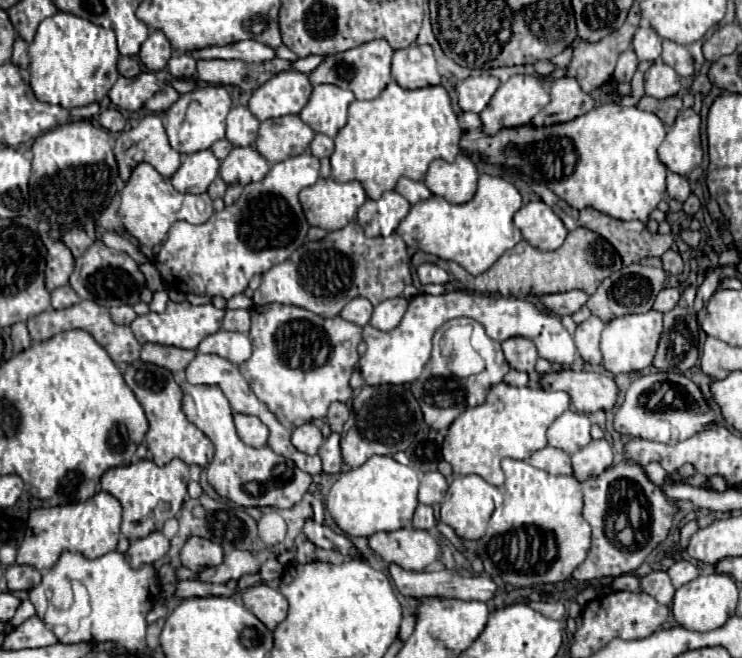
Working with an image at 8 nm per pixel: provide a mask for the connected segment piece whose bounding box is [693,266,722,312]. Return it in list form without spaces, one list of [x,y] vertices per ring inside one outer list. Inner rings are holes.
[[[718,266],[713,272],[706,276],[706,279],[698,288],[693,307],[696,312],[704,308],[705,301],[708,301],[719,288],[721,272],[722,267]]]

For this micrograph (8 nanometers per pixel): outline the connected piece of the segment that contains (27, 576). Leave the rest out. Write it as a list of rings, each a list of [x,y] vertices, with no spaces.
[[[13,564],[5,570],[5,578],[9,584],[9,590],[31,590],[41,582],[41,572],[37,568],[31,568],[27,564]]]

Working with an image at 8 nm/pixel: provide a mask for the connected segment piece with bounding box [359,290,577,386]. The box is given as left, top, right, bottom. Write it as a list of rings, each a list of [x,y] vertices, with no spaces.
[[[453,290],[453,292],[445,292],[441,296],[429,296],[429,294],[417,294],[411,302],[409,308],[401,320],[401,324],[395,330],[389,332],[381,332],[375,330],[373,326],[365,326],[363,330],[363,342],[367,344],[365,354],[359,360],[361,366],[361,374],[365,384],[369,386],[377,386],[377,384],[407,384],[407,382],[415,382],[429,356],[433,350],[433,334],[447,322],[459,316],[469,316],[473,320],[477,320],[479,324],[483,324],[487,336],[491,336],[497,342],[521,336],[521,338],[529,338],[537,350],[539,356],[559,364],[559,366],[571,366],[577,354],[573,336],[565,330],[565,326],[561,324],[561,318],[547,312],[547,310],[539,310],[535,304],[515,298],[515,296],[491,296],[491,294],[479,294],[479,292],[465,292],[465,290]]]

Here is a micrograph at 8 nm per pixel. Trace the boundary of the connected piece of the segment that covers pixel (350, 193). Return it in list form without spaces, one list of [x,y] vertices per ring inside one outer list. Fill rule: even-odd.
[[[319,178],[313,186],[301,190],[299,200],[311,226],[339,230],[355,220],[367,194],[357,180],[337,182],[333,178]]]

